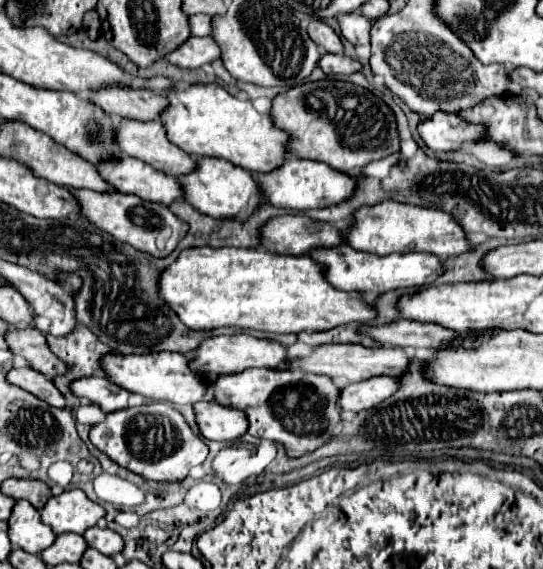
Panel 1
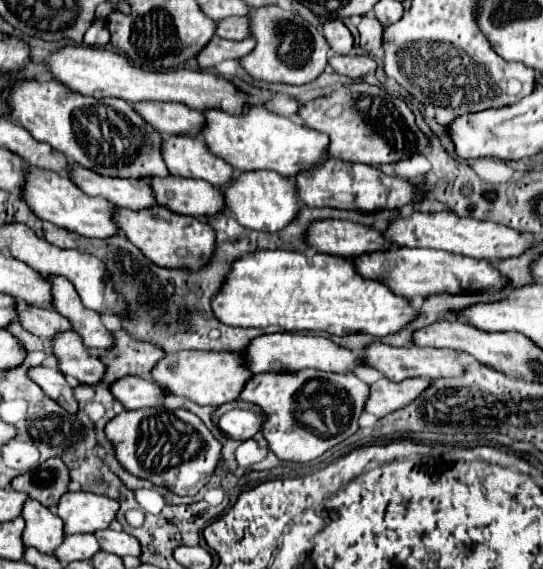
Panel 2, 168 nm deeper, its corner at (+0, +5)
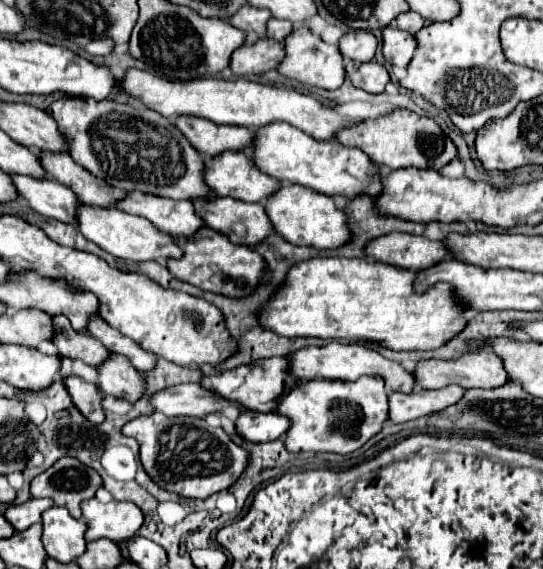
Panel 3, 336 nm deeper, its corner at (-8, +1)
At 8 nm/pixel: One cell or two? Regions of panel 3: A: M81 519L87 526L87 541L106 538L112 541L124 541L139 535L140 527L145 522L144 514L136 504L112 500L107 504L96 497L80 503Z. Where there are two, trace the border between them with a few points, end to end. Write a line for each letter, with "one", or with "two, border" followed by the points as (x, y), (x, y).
A: one

